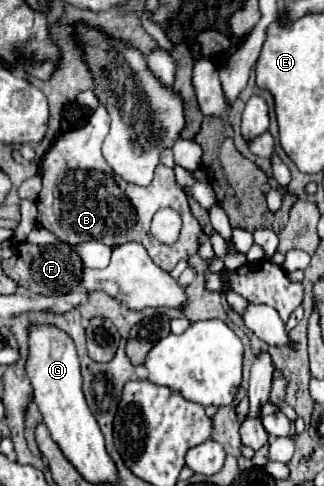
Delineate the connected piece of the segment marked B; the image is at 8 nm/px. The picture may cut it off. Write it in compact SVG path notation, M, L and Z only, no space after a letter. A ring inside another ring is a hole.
M101 105L95 109L91 121L85 127L69 131L53 143L41 163L43 189L37 197L37 223L49 229L63 243L99 241L109 247L119 247L129 241L137 241L147 249L149 257L169 273L181 259L189 259L199 251L199 235L203 229L193 217L187 197L175 183L173 169L159 165L151 185L147 187L127 183L111 171L101 155L101 145L109 133L109 123L111 117ZM163 207L171 207L181 215L183 245L163 245L149 233L151 217Z

